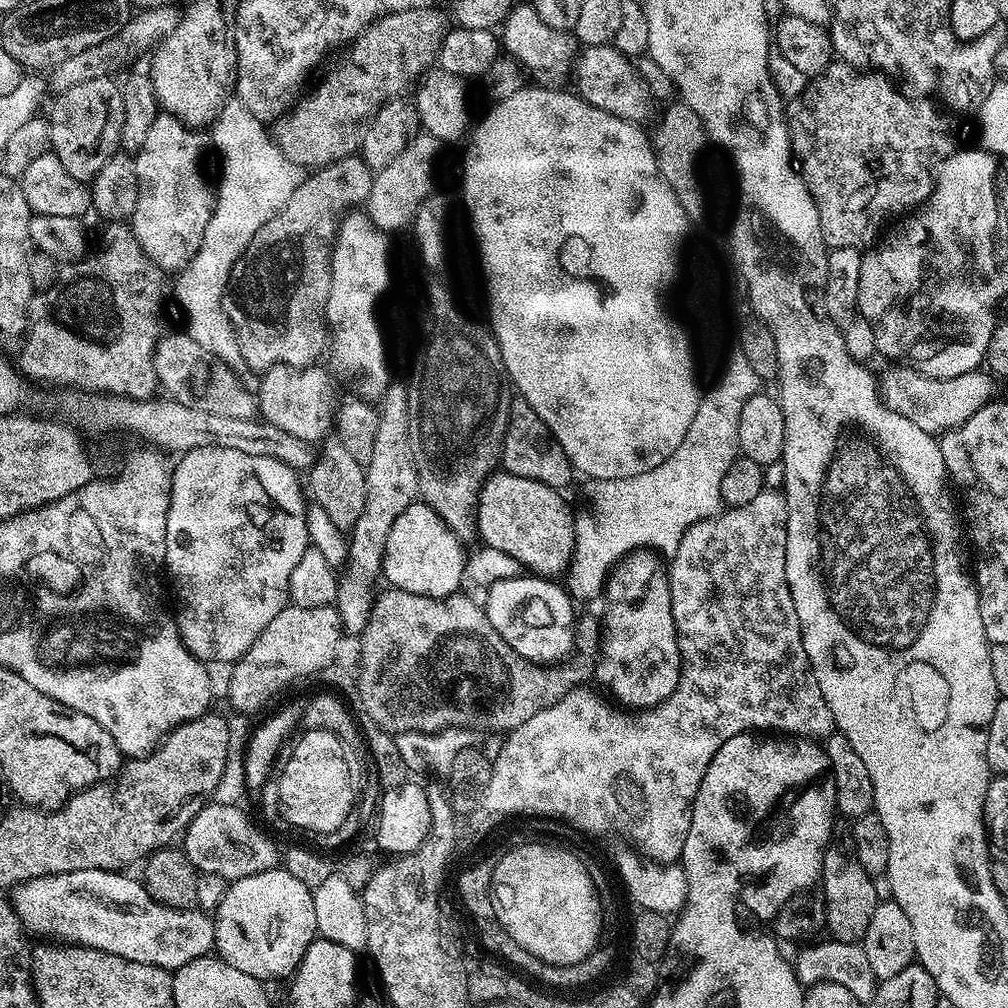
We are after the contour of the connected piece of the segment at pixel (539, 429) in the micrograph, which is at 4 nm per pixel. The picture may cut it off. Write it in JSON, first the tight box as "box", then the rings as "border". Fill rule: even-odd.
{"box":[500,398,574,490],"border":[[[516,398],[512,413],[506,416],[504,449],[500,458],[503,471],[509,472],[511,476],[530,478],[557,490],[564,490],[574,477],[572,463],[566,458],[560,443],[553,438],[547,419],[523,398]]]}

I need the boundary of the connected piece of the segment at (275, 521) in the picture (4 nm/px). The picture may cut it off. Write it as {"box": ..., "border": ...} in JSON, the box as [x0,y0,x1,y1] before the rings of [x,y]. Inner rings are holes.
{"box":[164,442,310,665],"border":[[[204,442],[199,446],[192,446],[188,453],[179,461],[175,461],[172,469],[172,489],[170,490],[170,510],[166,514],[166,554],[164,555],[164,568],[166,576],[172,579],[172,592],[176,595],[176,608],[174,607],[174,619],[180,637],[190,654],[194,654],[200,660],[216,664],[231,665],[254,646],[256,639],[270,626],[273,620],[283,608],[289,607],[288,591],[290,590],[290,574],[292,565],[302,559],[302,554],[310,546],[307,532],[306,492],[300,489],[300,480],[296,472],[284,460],[276,456],[259,456],[256,452],[243,452],[243,447],[229,446],[224,442]]]}

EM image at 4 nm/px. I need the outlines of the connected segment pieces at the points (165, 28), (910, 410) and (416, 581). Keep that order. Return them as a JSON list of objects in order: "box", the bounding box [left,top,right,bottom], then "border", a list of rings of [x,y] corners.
[{"box":[51,6,177,90],"border":[[[163,6],[140,10],[135,13],[118,33],[118,38],[102,42],[98,46],[90,46],[90,50],[82,50],[82,54],[71,56],[66,62],[62,62],[51,73],[52,80],[57,84],[57,89],[63,90],[74,86],[83,80],[90,78],[102,78],[104,68],[111,70],[113,74],[119,73],[120,68],[127,69],[131,60],[136,60],[140,55],[151,53],[159,45],[165,35],[176,27],[177,13],[167,12]]]},{"box":[878,366,993,434],"border":[[[888,366],[878,376],[878,395],[884,405],[894,414],[902,414],[902,418],[910,418],[918,430],[926,430],[933,434],[943,434],[962,425],[975,412],[993,399],[993,377],[987,371],[975,370],[950,376],[923,376],[923,371],[912,366]]]},{"box":[383,502,465,598],"border":[[[415,502],[408,509],[398,514],[386,540],[383,562],[383,575],[392,576],[391,583],[406,590],[410,594],[420,594],[430,598],[442,598],[446,594],[456,594],[461,591],[460,583],[464,580],[464,548],[465,545],[434,512],[430,505]]]}]

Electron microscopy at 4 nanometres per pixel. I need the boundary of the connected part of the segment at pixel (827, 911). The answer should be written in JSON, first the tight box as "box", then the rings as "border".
{"box":[819,843,882,944],"border":[[[829,843],[824,851],[824,870],[820,873],[819,883],[824,884],[824,900],[822,899],[822,920],[828,924],[827,935],[838,942],[860,944],[866,934],[866,926],[870,926],[870,918],[874,914],[882,896],[876,893],[877,881],[862,870],[858,858],[852,854],[847,843]]]}

